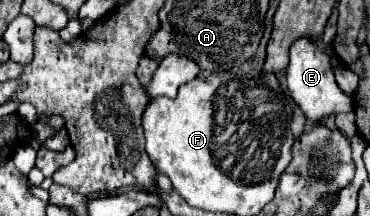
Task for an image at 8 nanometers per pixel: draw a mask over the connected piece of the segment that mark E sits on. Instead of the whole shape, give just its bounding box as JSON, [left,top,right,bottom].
[288,38,352,124]

